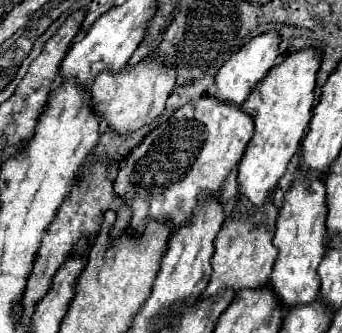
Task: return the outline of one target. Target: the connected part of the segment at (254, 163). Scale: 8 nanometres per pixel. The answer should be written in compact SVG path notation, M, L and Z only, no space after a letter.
M313 48L289 54L275 68L271 68L269 76L265 76L255 86L255 92L251 92L243 104L243 112L249 114L255 122L255 134L239 162L237 198L247 198L255 208L263 206L271 196L271 190L277 188L279 178L285 174L289 160L299 148L305 128L309 126L319 60L321 52Z

